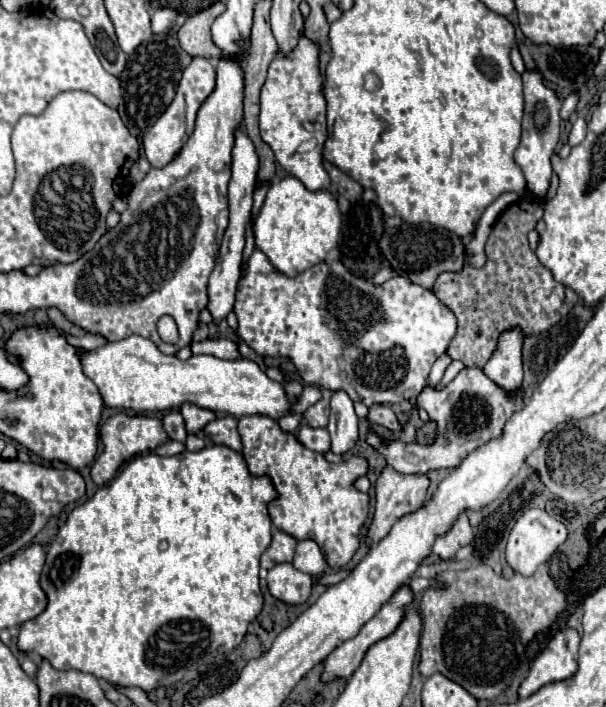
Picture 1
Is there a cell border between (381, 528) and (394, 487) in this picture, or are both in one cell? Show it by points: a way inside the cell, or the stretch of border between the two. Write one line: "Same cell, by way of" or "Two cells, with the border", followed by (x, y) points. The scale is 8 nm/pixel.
Same cell, by way of (381, 497)

